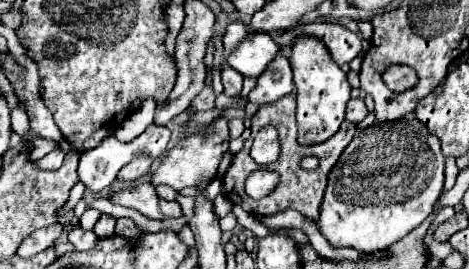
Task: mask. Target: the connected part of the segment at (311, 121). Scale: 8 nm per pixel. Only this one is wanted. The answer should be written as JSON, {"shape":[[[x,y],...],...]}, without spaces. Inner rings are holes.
{"shape":[[[310,36],[296,38],[292,50],[290,50],[290,64],[294,70],[294,84],[298,94],[298,108],[296,108],[296,120],[298,120],[298,142],[300,144],[320,144],[332,138],[346,112],[346,104],[350,100],[350,84],[346,80],[346,74],[340,70],[336,62],[332,62],[328,50],[320,44],[320,40]]]}

